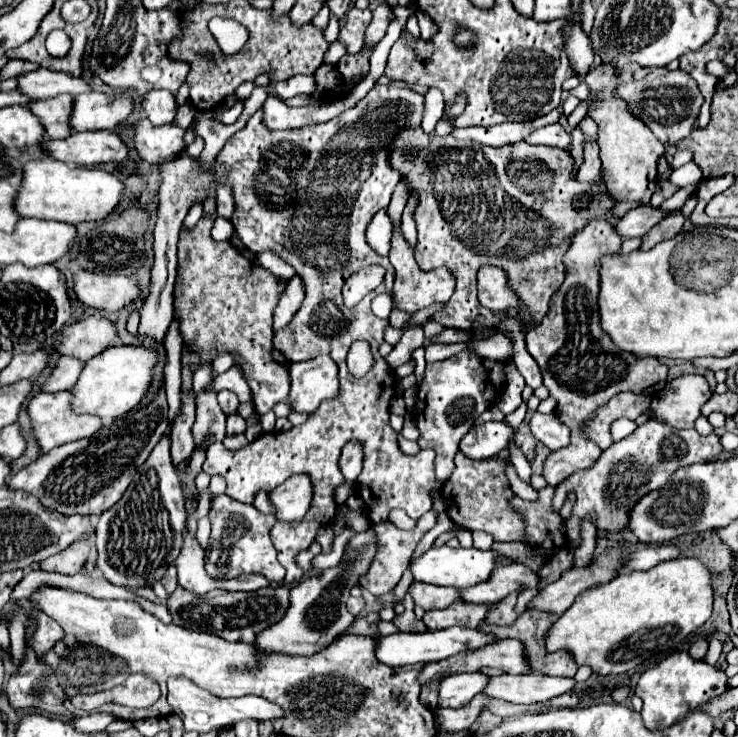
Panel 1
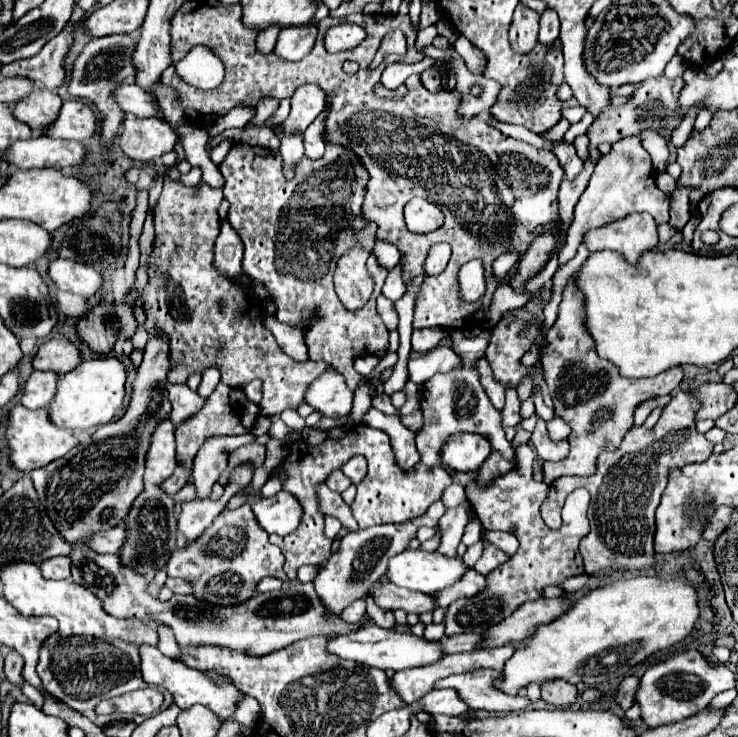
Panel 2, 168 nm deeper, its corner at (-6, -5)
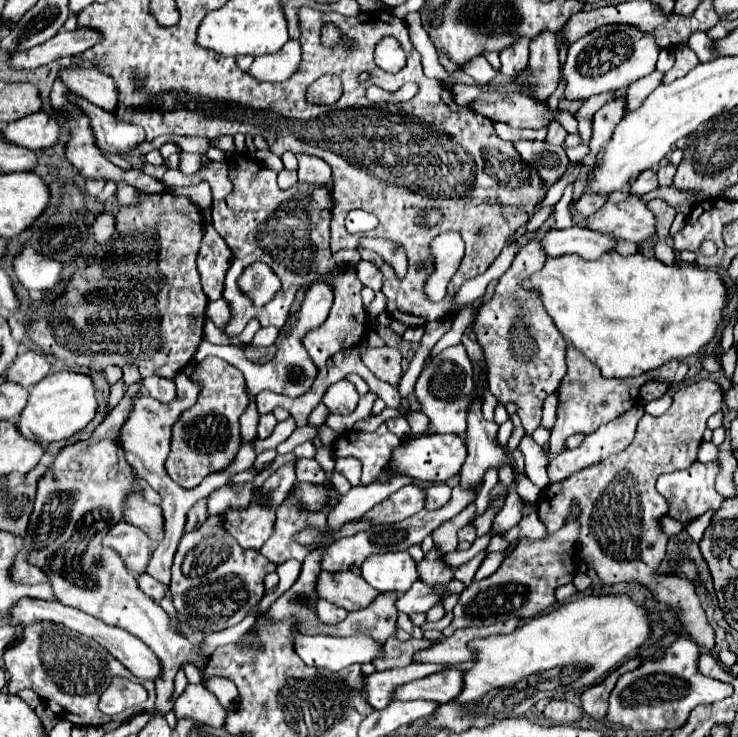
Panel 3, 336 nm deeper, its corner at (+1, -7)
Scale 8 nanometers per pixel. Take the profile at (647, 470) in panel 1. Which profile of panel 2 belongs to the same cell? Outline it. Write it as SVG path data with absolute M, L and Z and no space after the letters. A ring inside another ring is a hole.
M679 391L663 409L663 415L653 429L631 427L617 451L605 451L599 455L593 475L567 475L551 483L549 495L541 505L543 521L551 529L559 529L565 497L575 487L585 487L591 493L591 531L581 541L581 555L589 575L595 571L645 571L655 565L655 509L659 507L669 473L689 463L703 463L713 453L713 443L695 429L697 411L697 395L693 391Z

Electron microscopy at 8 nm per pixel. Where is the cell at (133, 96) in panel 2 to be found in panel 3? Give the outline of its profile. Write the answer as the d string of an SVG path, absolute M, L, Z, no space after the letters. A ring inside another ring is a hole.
M70 69L60 71L60 77L72 93L84 97L86 101L98 105L104 111L116 113L120 105L118 91L116 83L106 73L100 73L96 69Z

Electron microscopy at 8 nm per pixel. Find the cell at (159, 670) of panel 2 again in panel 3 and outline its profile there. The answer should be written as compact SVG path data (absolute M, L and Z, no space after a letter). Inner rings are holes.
M32 599L20 601L20 605L16 605L16 609L12 611L12 623L10 623L10 625L18 625L18 623L20 623L20 625L26 625L26 623L40 621L40 619L44 619L44 621L56 621L56 623L68 627L68 629L76 629L78 633L84 633L84 635L92 637L94 641L98 641L100 645L104 645L104 649L108 649L116 659L120 659L120 661L126 665L126 669L128 669L134 677L156 681L156 679L160 679L162 673L164 673L160 659L158 659L158 657L152 653L152 649L150 649L146 643L142 643L138 637L134 637L134 635L130 635L128 631L122 631L122 629L118 629L118 627L106 625L104 621L100 621L100 619L96 619L96 617L92 617L92 615L80 611L80 609L66 607L66 605L58 603L58 601L32 601Z

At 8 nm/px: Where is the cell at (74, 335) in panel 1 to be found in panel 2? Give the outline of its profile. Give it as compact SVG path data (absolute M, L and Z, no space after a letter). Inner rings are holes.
M49 339L45 341L37 355L33 357L33 369L35 371L55 371L57 375L63 375L71 369L75 369L81 361L81 353L71 341L65 339Z

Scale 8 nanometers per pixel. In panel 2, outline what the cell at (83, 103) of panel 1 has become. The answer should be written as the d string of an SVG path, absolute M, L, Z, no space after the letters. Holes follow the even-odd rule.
M71 99L61 105L59 119L47 127L47 131L35 131L35 135L57 135L51 139L69 139L69 141L79 141L87 143L95 131L97 119L93 111L77 99Z

